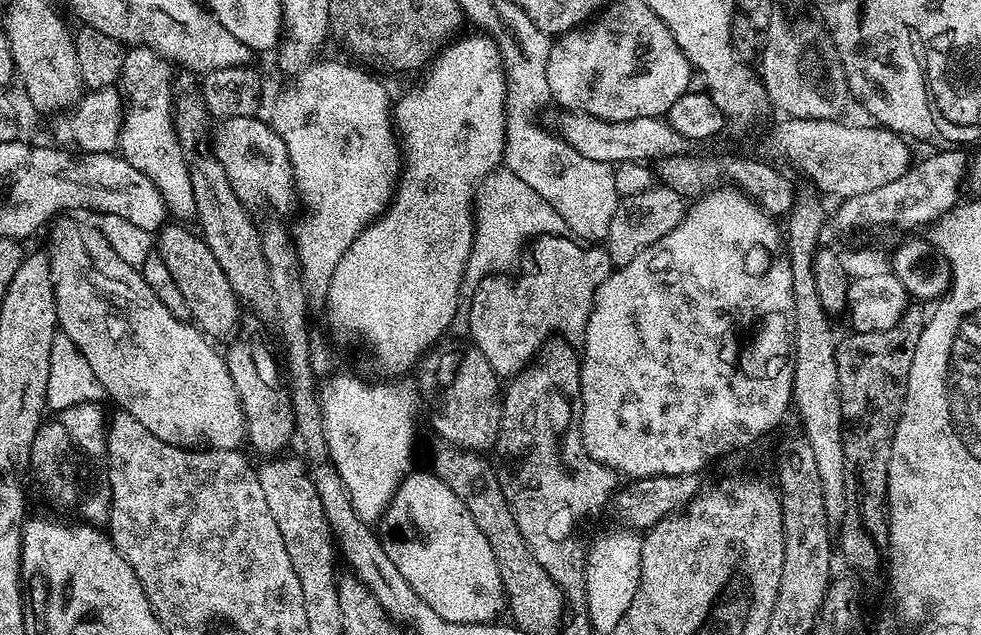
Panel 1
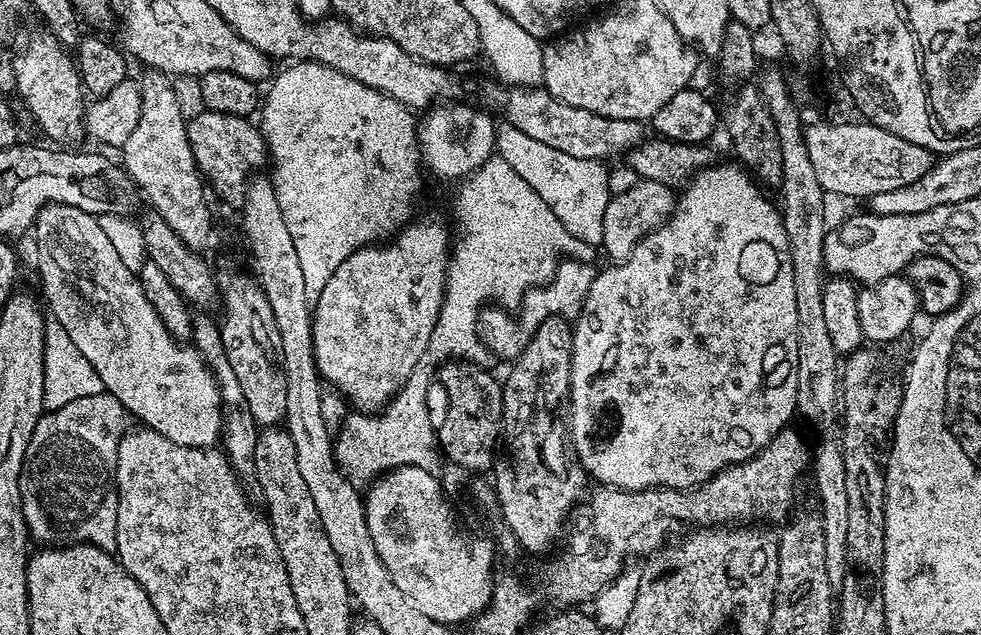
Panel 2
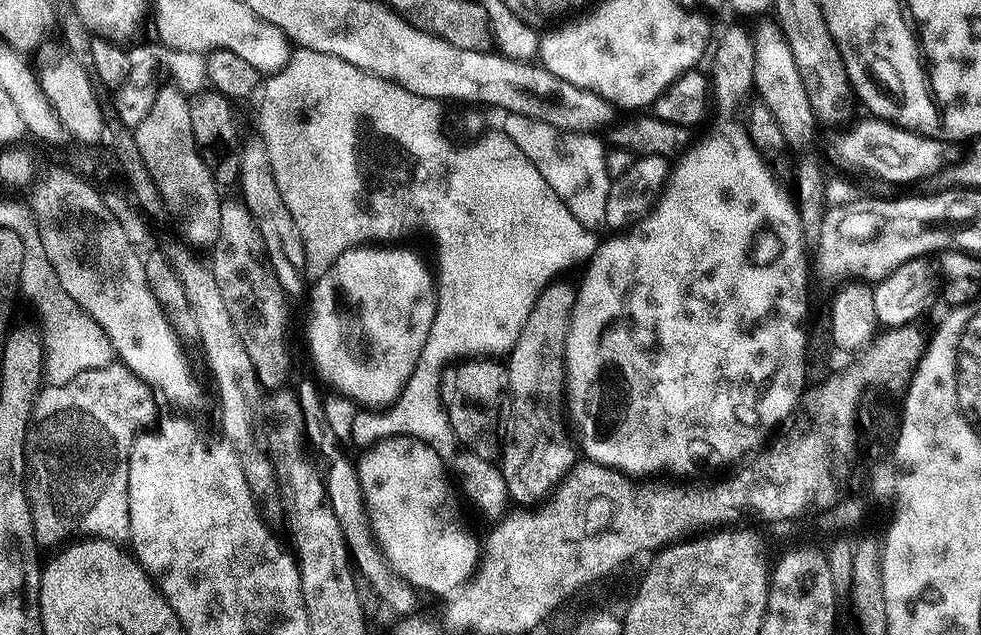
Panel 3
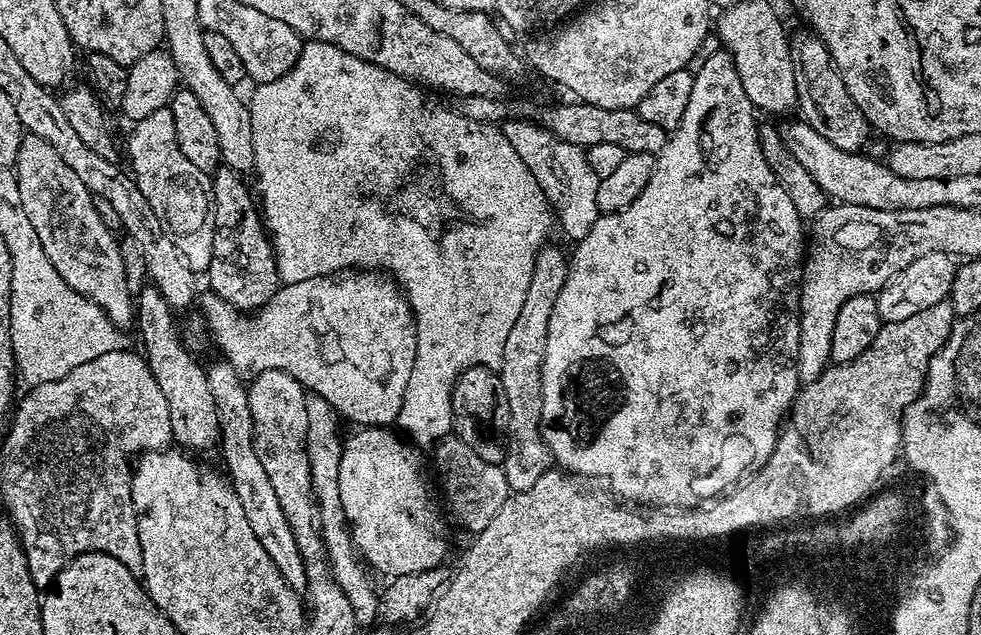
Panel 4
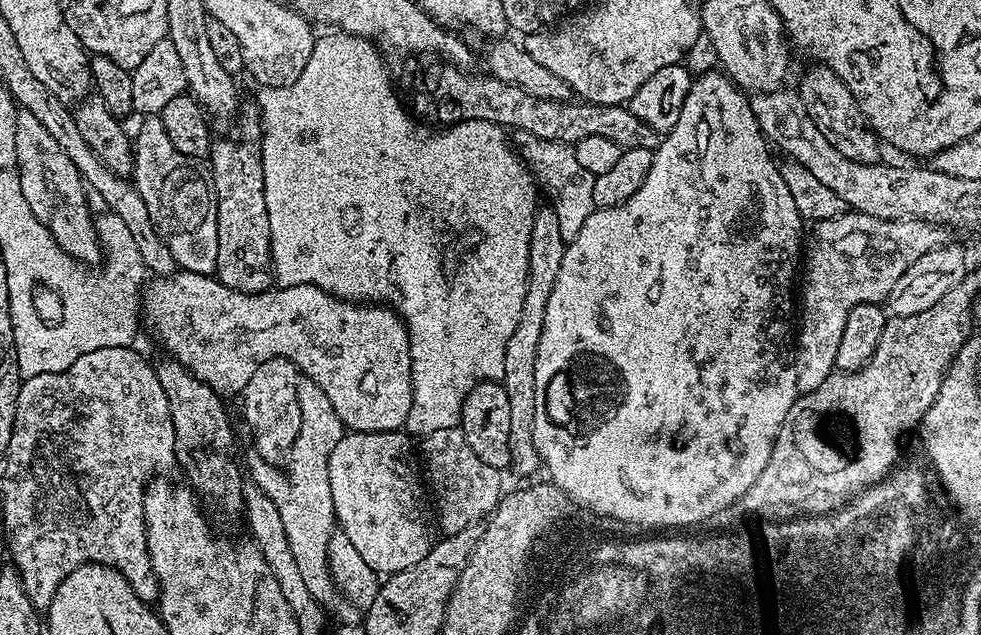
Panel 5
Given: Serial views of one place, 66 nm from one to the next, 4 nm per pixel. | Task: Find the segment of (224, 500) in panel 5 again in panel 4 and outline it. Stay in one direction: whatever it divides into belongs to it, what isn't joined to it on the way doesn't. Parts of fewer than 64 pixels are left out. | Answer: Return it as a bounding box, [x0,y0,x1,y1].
[134,286,219,446]

